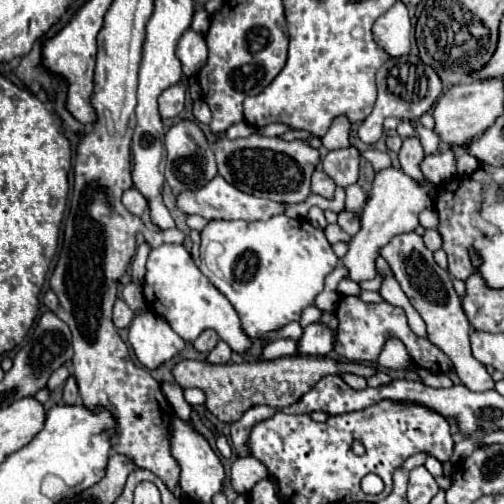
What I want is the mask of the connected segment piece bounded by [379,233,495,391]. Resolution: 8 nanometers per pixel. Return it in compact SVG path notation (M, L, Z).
M401 233L393 237L385 247L379 249L379 257L385 257L395 279L399 281L401 289L409 297L411 305L423 317L427 325L427 339L453 361L455 373L459 375L461 383L471 391L493 389L495 385L493 377L487 373L485 365L481 365L481 361L477 361L471 353L471 345L469 345L471 325L465 317L461 297L453 289L451 275L433 261L433 253L423 245L423 239L417 233Z

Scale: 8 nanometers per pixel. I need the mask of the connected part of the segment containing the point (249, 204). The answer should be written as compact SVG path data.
M221 175L213 177L199 191L181 193L177 197L177 207L179 207L179 211L189 213L189 215L203 215L205 219L225 219L225 221L231 221L231 219L261 221L261 219L269 219L277 213L283 213L283 209L285 209L285 205L281 205L281 203L275 203L275 201L269 201L269 199L259 199L259 197L253 197L249 193L241 193L237 187L229 185Z

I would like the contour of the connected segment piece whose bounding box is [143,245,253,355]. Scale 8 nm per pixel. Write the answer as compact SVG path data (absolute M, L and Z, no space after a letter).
M161 245L151 249L143 295L147 299L147 307L165 317L173 331L185 341L195 341L201 331L213 329L219 339L223 339L239 355L243 355L253 345L253 341L241 329L241 321L233 305L229 305L229 299L199 271L191 259L191 253L183 245Z

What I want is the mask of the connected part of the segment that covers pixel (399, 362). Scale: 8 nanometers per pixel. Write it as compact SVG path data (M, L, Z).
M389 339L383 347L377 363L387 369L405 369L411 365L411 359L407 355L405 345L399 339Z

